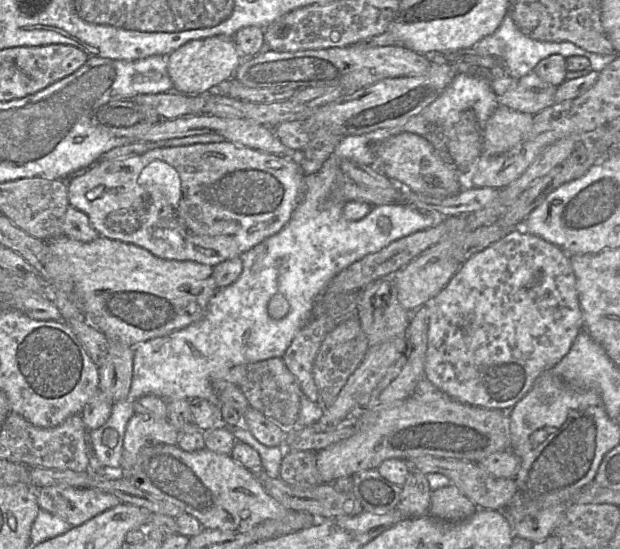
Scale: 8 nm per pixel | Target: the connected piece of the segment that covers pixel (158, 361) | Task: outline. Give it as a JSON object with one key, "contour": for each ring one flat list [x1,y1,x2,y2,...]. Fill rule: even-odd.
{"contour":[[457,74,433,103,403,125,343,138,318,172,305,175,304,195,287,224,279,232,241,255,240,276,232,284,216,291,209,300,203,316,182,329,149,339,134,348,132,380,127,398,113,403,108,420,101,427,89,431,89,441,94,454,105,467,106,474,110,474,112,470,118,470,121,465,126,426,135,414,133,405,138,398,145,395,156,395,164,400,199,397,220,405,218,393,211,383,213,373,229,370,237,365,252,364,274,357,282,358,294,337,313,318,314,304,339,272,366,255,377,253,401,238,427,230,443,219,439,212,422,213,398,202,373,206,368,215,358,221,345,219,342,213,345,203,334,201,332,194,339,185,351,181,340,169,342,160,347,159,358,164,374,166,377,160,377,149,383,141,400,133,413,133,425,137,431,126,441,127,447,137,447,129,453,127,459,120,460,114,468,109,475,112,483,130,484,125,499,106,498,96,486,78]]}

